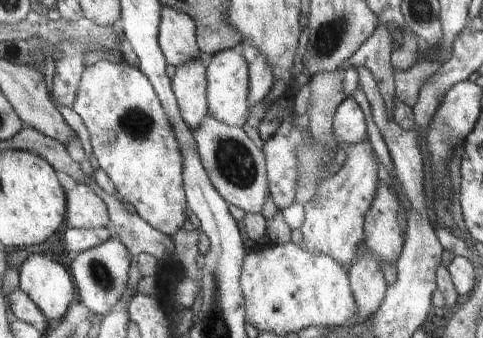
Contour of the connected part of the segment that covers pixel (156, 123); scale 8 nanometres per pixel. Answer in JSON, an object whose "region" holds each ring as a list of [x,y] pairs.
{"region":[[[99,60],[84,73],[84,81],[73,109],[82,117],[91,133],[93,153],[100,166],[114,179],[124,200],[132,203],[153,227],[168,236],[174,237],[177,231],[185,231],[191,211],[188,192],[184,188],[184,155],[181,155],[177,131],[169,119],[169,112],[149,76],[140,67],[128,62]]]}

